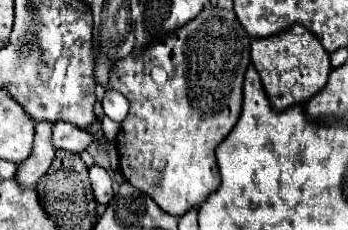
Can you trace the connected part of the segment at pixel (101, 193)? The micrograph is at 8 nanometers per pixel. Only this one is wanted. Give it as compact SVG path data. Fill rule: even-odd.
M98 165L90 167L90 181L92 181L92 191L94 191L96 203L108 205L112 199L112 181L110 181L110 175L106 173L106 169L102 169Z

